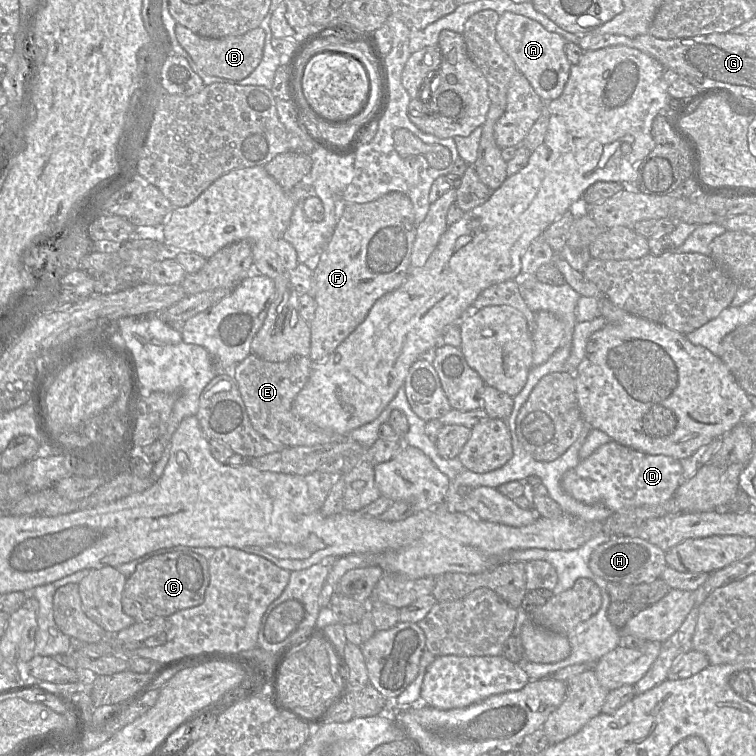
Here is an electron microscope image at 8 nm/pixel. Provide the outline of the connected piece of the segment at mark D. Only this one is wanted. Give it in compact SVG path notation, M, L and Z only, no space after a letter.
M612 440L565 472L560 485L565 493L577 501L601 504L614 513L631 507L663 503L674 497L682 482L680 460L644 453Z

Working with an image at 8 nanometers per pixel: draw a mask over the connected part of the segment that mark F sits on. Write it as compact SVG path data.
M390 192L367 203L347 203L334 234L320 253L319 263L313 271L312 296L317 308L311 328L310 358L324 361L366 319L378 299L399 288L410 274L411 253L417 226L413 204L401 192Z

